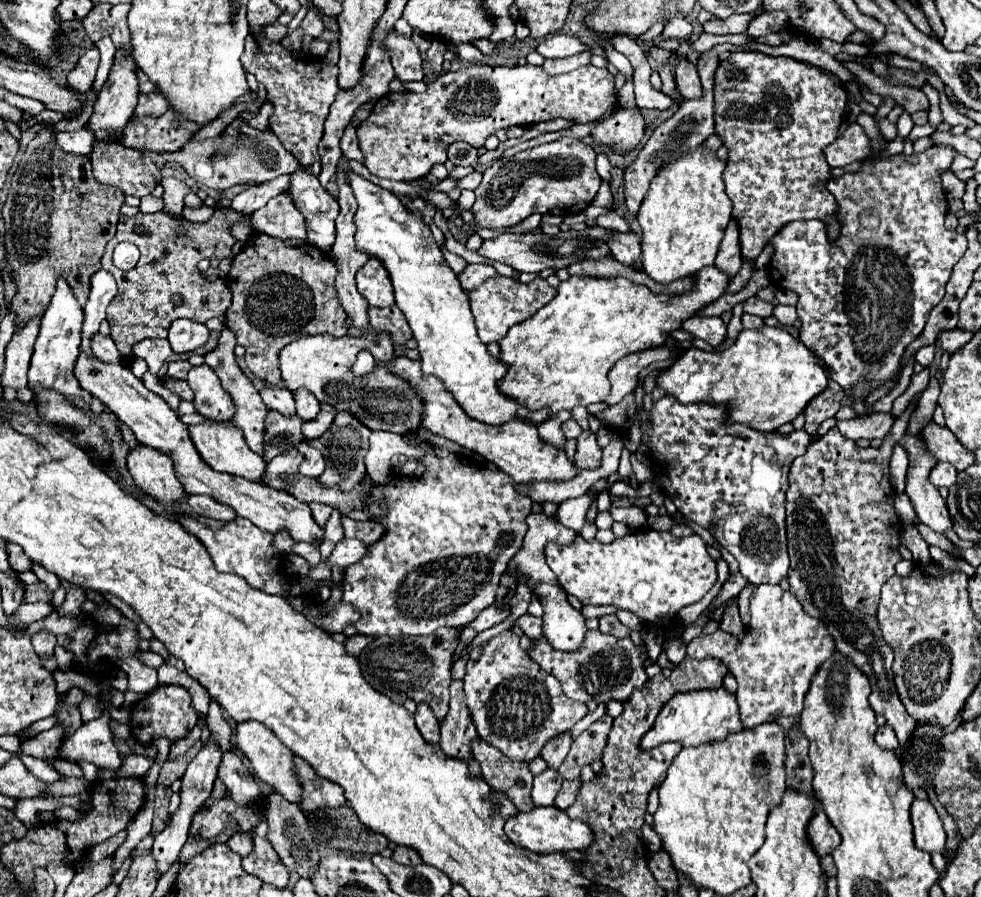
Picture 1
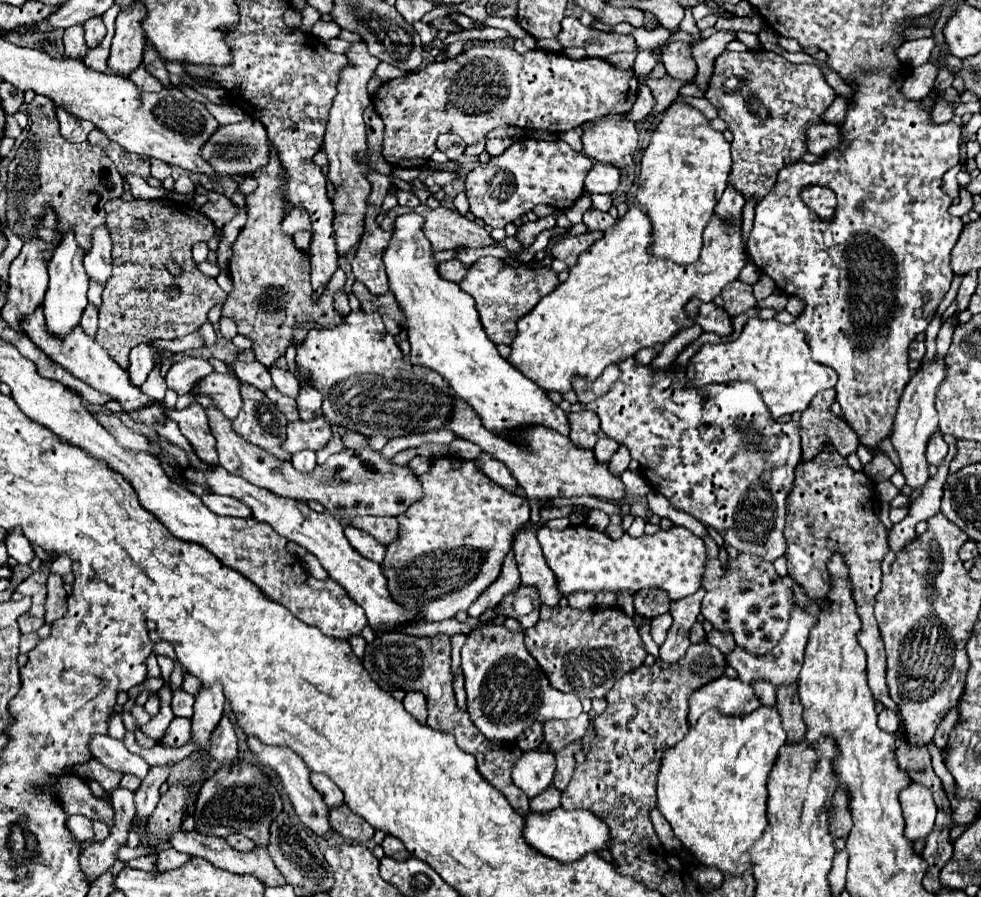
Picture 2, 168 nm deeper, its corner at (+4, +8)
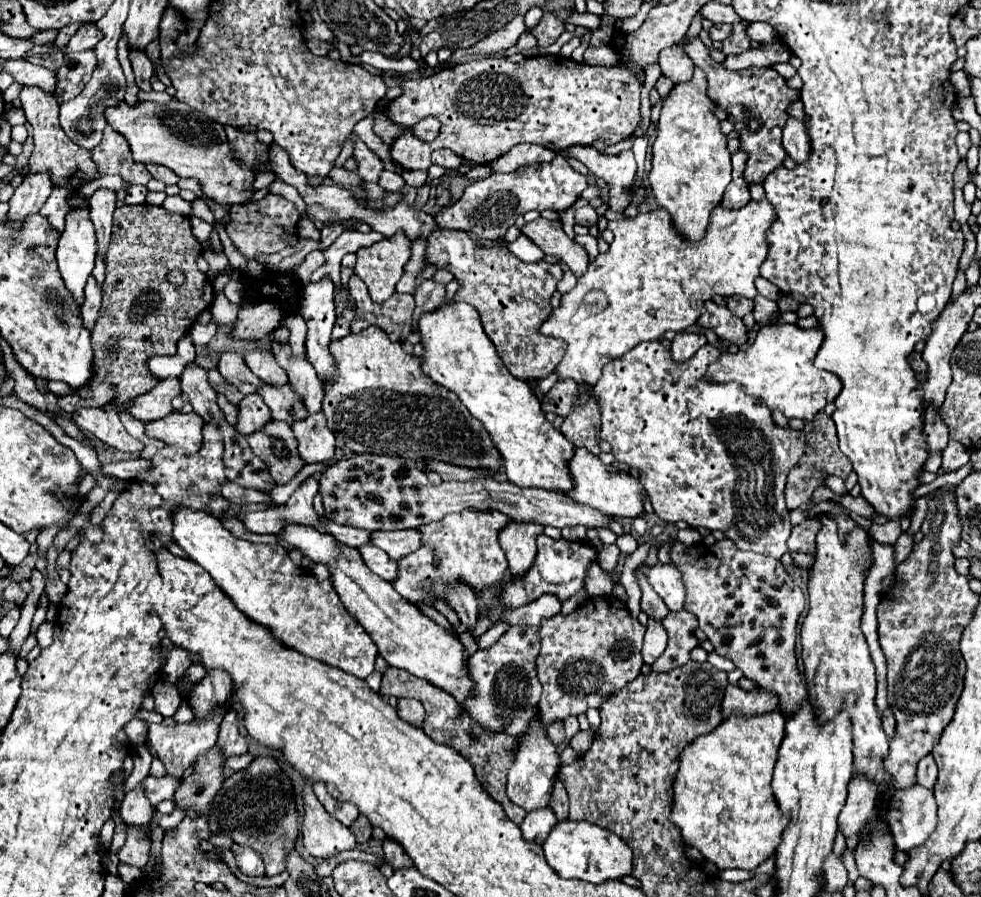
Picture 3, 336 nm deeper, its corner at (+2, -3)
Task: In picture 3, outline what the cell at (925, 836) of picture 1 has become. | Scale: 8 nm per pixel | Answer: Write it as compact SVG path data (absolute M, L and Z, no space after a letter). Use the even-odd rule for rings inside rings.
M921 785L895 791L889 799L887 821L899 851L909 851L925 843L937 823L937 805L933 791Z

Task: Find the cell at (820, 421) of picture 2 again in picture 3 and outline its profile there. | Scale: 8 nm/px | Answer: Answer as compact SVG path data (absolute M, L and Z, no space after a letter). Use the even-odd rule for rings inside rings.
M821 411L821 415L815 415L813 421L805 421L805 453L799 459L799 463L789 471L787 475L787 485L785 485L785 505L789 511L797 507L805 507L813 495L813 491L823 485L823 481L829 475L837 475L841 479L847 479L847 475L853 471L849 459L841 453L837 447L837 433L835 433L835 423L829 415Z

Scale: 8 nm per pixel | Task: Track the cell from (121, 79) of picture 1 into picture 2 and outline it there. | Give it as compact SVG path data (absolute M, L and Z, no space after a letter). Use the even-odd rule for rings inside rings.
M135 2L127 12L119 12L115 22L115 36L111 42L111 54L107 66L121 78L129 78L129 74L141 64L143 60L143 4Z

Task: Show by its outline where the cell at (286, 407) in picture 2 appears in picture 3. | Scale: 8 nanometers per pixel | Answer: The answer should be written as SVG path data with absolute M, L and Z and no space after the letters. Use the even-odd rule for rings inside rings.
M289 383L275 387L275 385L261 385L257 391L263 401L271 407L273 419L275 421L285 421L285 423L295 423L297 419L305 419L309 413L305 409L303 399L291 389Z

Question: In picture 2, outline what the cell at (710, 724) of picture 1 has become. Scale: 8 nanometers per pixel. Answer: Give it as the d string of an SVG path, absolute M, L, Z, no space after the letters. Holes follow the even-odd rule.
M721 676L703 688L697 688L689 698L689 726L693 726L699 716L711 708L715 708L723 716L747 716L757 710L759 698L753 688L743 684L739 678L731 680Z

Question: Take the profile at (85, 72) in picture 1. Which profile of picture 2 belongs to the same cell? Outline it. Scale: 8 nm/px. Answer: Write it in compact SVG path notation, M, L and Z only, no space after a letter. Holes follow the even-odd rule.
M81 24L71 26L71 28L65 30L63 44L65 44L65 58L71 58L71 60L83 60L83 58L87 56L87 52L91 50L91 48L85 44L83 26L81 26Z

